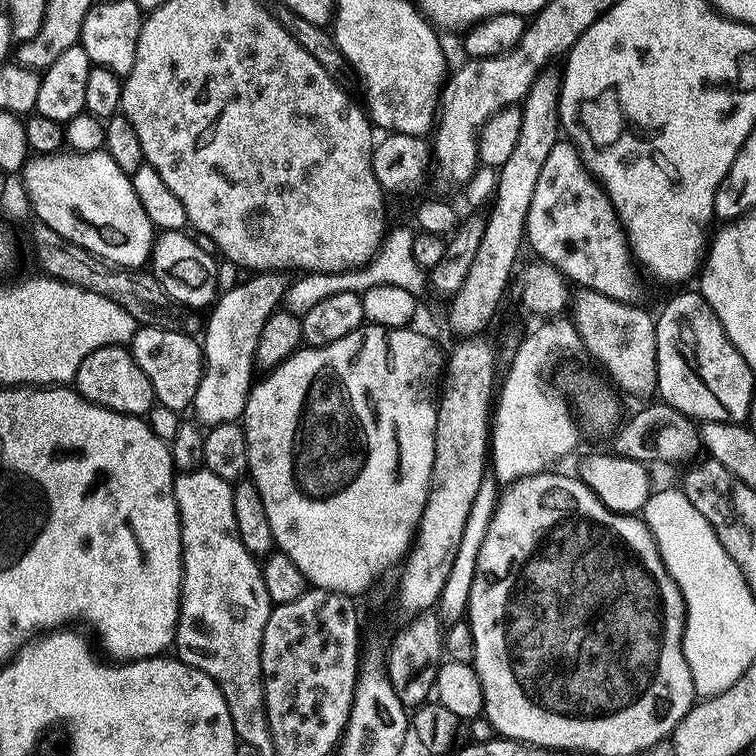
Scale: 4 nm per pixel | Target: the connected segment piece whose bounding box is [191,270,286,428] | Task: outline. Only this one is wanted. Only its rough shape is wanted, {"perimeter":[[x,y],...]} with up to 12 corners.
{"perimeter":[[272,270],[221,291],[202,335],[191,411],[239,421],[254,387],[258,334],[281,307]]}

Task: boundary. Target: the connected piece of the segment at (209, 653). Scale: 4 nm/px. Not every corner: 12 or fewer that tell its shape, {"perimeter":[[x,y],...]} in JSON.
{"perimeter":[[172,485],[184,578],[175,655],[222,690],[236,739],[272,752],[273,610],[233,485]]}

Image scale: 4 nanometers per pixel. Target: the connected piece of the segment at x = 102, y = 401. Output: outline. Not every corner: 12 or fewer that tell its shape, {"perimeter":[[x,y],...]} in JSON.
{"perimeter":[[123,344],[95,348],[75,391],[143,417],[156,404],[150,378]]}

